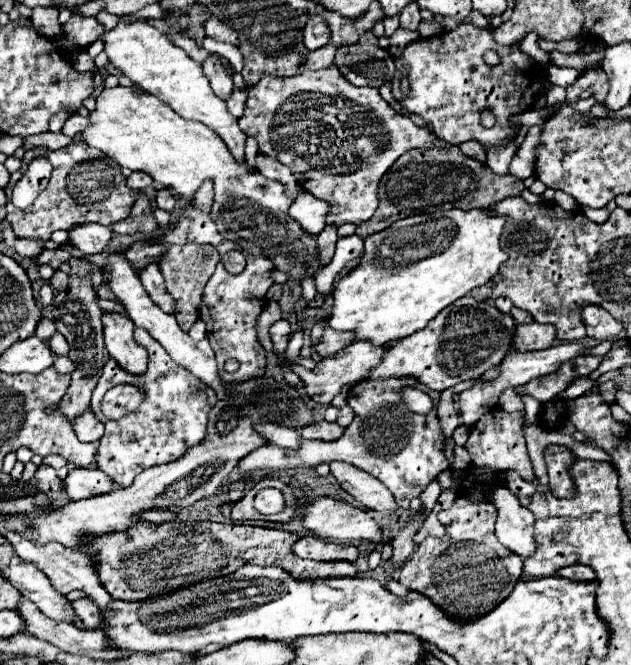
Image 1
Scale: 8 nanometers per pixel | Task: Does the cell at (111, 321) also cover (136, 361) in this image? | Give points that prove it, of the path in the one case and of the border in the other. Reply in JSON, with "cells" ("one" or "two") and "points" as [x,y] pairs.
{"cells":"one","points":[[130,356]]}

